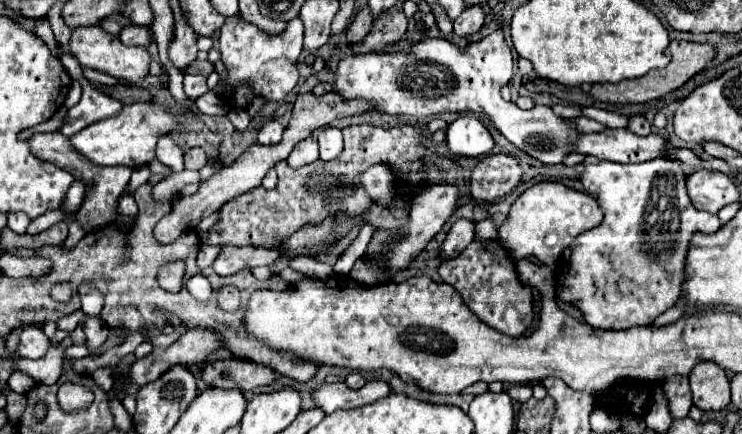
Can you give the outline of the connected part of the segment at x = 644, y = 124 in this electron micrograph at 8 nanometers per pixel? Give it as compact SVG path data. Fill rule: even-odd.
M631 116L627 128L629 128L631 132L639 134L639 136L647 136L647 134L649 134L649 120L643 118L643 116Z

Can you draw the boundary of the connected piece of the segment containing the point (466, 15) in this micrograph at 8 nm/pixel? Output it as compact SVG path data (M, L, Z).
M471 6L465 8L455 20L453 20L453 32L457 36L469 36L475 34L483 28L485 24L485 12L481 6Z

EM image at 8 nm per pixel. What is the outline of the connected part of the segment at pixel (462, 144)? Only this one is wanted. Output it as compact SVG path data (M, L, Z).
M477 116L457 118L447 128L447 142L453 154L483 156L493 148L493 136Z

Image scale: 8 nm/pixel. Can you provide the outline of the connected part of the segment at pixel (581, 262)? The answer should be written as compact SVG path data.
M593 156L587 158L583 166L585 174L581 176L581 184L587 192L595 192L595 198L605 212L605 220L597 228L579 234L567 248L565 258L559 260L557 298L579 308L585 324L595 328L631 328L635 324L651 324L659 314L675 306L681 296L681 286L685 282L683 266L691 236L697 232L713 234L721 228L721 222L715 214L701 212L691 206L679 160L655 158L651 162L627 166Z

